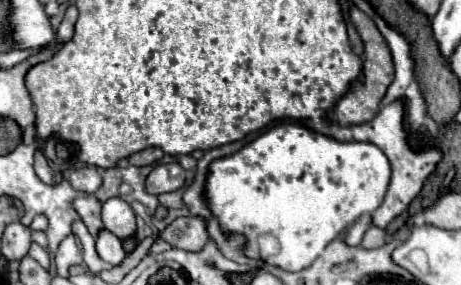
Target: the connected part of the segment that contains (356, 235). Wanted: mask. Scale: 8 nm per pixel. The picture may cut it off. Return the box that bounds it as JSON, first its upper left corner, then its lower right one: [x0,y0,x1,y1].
[344,215,372,245]

